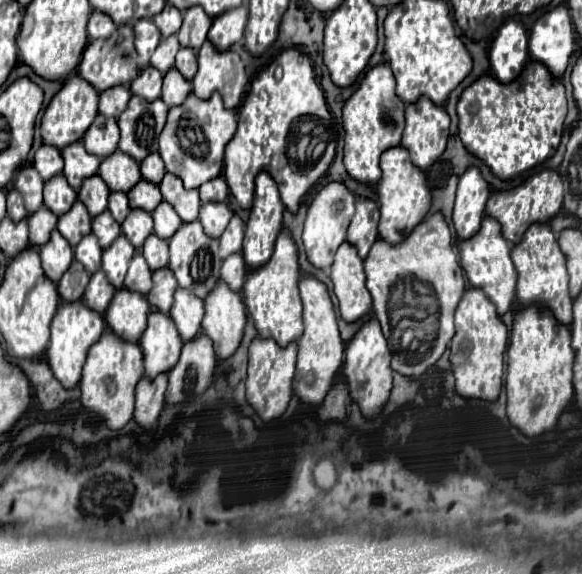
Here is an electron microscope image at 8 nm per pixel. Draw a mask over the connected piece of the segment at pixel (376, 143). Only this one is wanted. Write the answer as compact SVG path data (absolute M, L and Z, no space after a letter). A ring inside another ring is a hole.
M377 65L367 71L359 89L349 97L343 107L345 129L345 157L347 173L365 185L373 185L381 179L379 157L383 151L401 145L405 129L405 103L395 95L395 77L387 65Z

